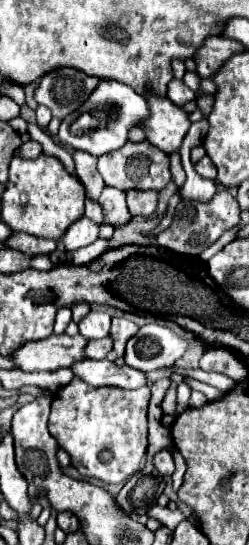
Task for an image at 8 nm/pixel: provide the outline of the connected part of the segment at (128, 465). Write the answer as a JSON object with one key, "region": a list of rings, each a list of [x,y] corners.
{"region":[[[80,378],[54,392],[48,430],[62,446],[72,466],[88,478],[98,478],[108,484],[120,484],[139,471],[148,446],[148,402],[150,388],[94,388]]]}

